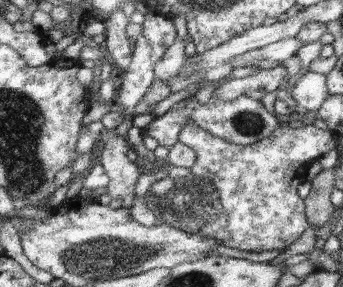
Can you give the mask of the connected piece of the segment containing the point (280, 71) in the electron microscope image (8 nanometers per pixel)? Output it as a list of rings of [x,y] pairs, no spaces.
[[[285,63],[273,65],[270,69],[261,69],[253,75],[244,78],[223,80],[214,91],[214,96],[220,100],[230,101],[240,96],[248,96],[262,99],[266,93],[278,90],[282,79],[286,77],[288,70]]]

